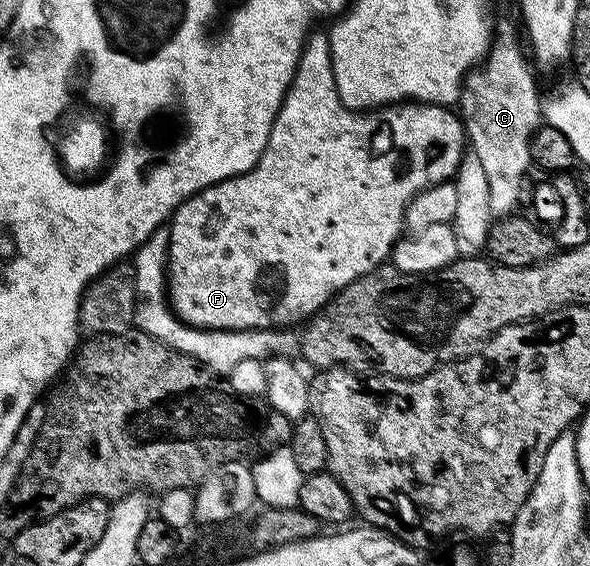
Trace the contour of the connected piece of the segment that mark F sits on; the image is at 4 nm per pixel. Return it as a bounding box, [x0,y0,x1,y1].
[167,29,468,331]

